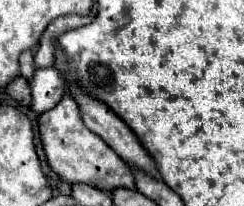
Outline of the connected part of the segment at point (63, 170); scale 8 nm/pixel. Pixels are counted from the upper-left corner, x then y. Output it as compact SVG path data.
M65 94L63 100L53 110L43 112L39 116L39 134L51 168L69 184L85 182L101 190L113 190L117 186L135 188L133 174L127 168L127 164L115 154L115 150L111 150L111 146L107 146L107 142L103 142L103 138L93 134L83 124L81 110L69 94Z

